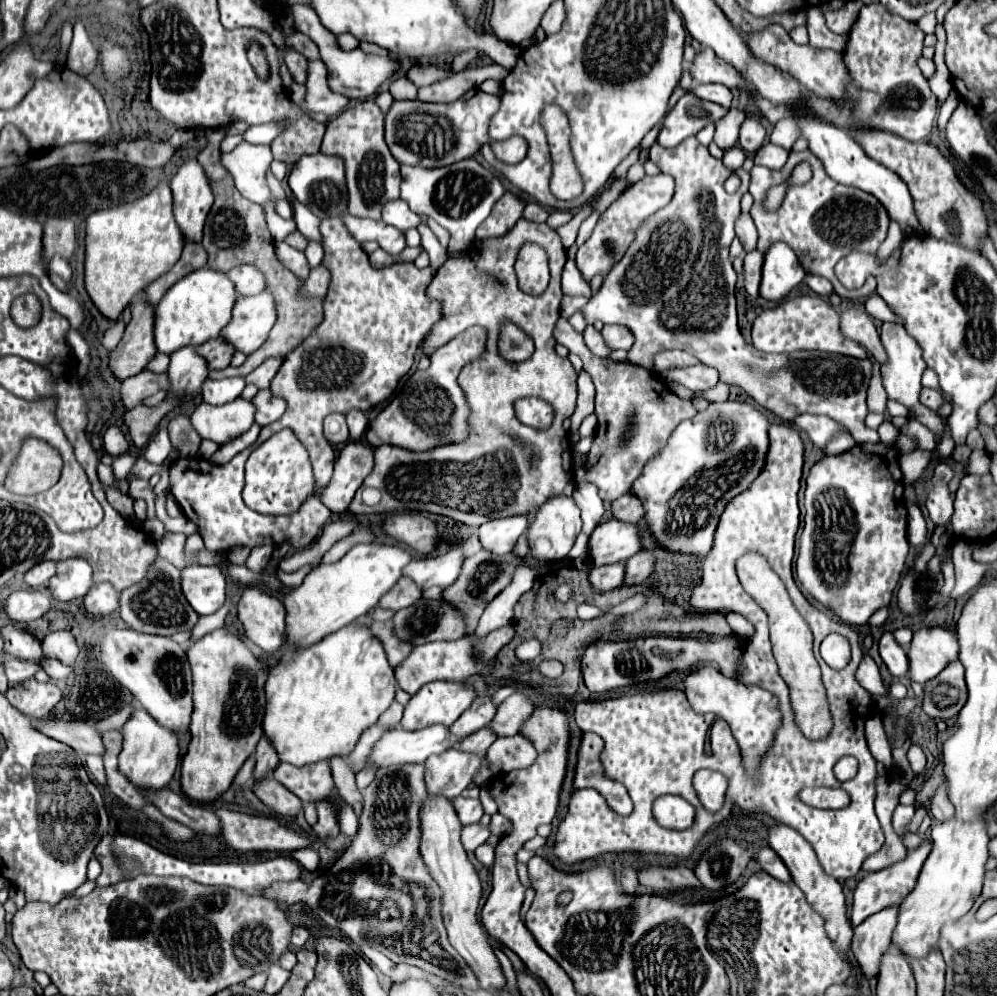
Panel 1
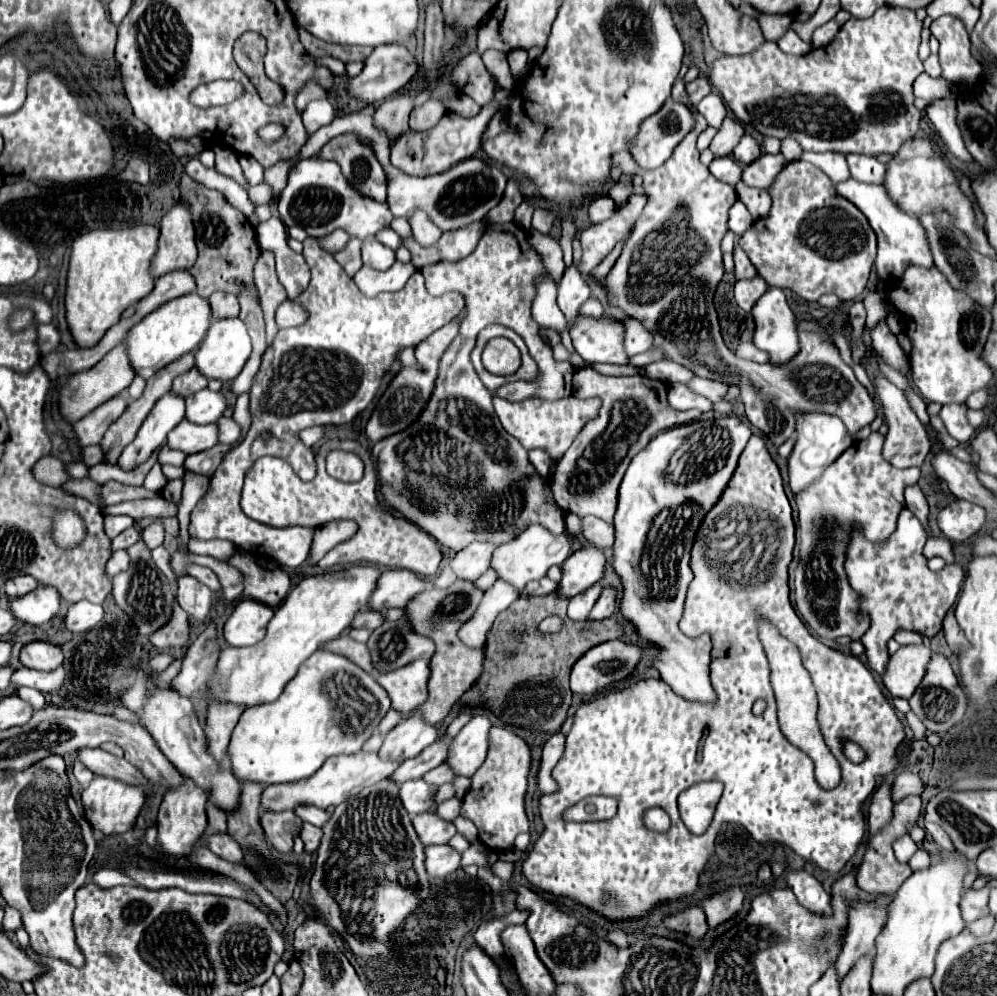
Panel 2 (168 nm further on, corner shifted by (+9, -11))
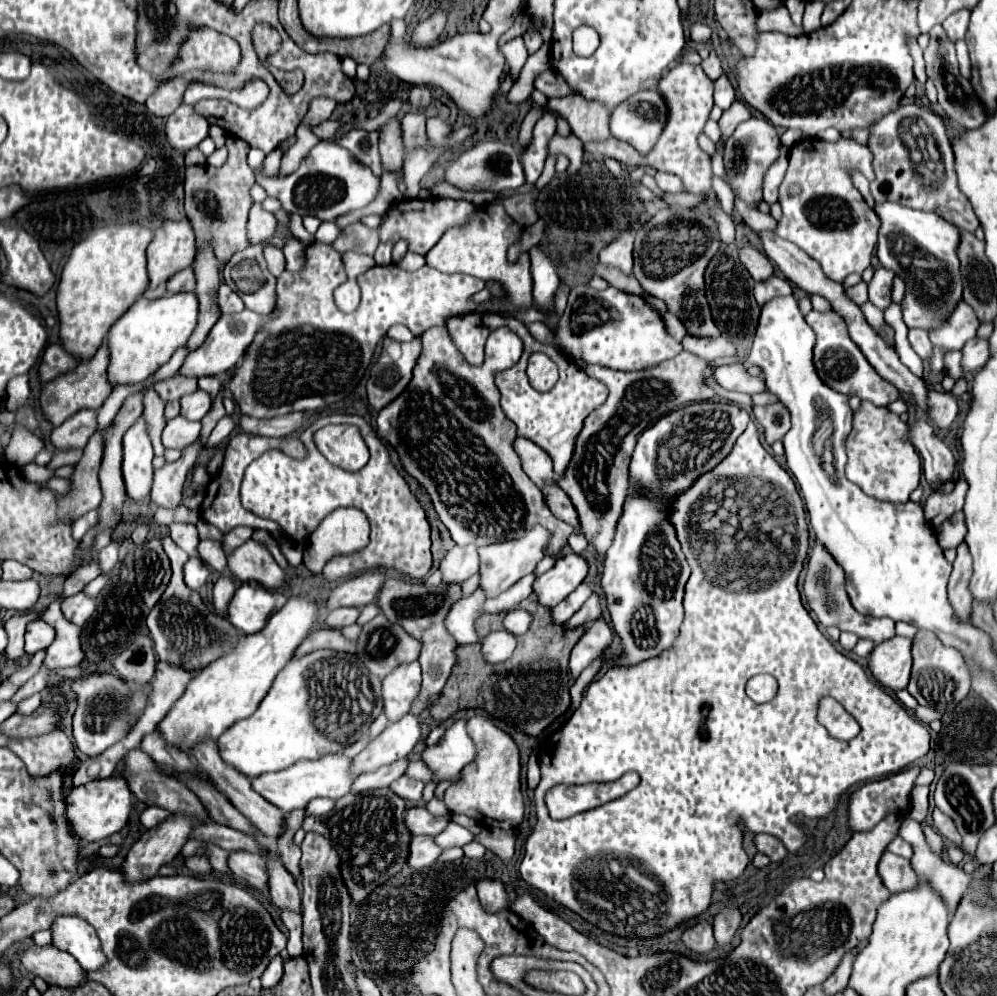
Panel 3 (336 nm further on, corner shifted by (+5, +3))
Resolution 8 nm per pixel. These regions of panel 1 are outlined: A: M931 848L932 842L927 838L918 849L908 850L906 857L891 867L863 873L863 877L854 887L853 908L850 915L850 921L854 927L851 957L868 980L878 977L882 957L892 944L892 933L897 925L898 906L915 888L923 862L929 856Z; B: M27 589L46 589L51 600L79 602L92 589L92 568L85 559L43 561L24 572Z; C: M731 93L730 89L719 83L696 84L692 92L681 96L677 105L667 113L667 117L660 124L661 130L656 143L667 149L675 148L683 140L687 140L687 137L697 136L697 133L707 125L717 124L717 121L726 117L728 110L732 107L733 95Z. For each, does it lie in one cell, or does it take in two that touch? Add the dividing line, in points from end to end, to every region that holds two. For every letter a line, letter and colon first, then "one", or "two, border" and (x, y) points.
A: two, border (897, 907), (887, 906), (879, 909), (854, 927)
B: two, border (56, 562), (54, 574), (47, 582), (45, 588)
C: two, border (692, 91), (696, 96), (721, 104), (727, 110)

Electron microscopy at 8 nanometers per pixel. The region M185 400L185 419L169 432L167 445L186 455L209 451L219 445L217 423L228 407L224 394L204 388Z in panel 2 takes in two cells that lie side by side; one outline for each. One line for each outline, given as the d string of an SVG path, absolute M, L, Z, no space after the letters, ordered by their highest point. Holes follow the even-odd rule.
M208 388L198 390L195 394L185 398L185 419L194 424L218 423L218 420L227 409L226 397L221 391L212 391Z
M184 419L167 436L167 445L173 450L181 450L186 455L209 451L219 445L217 423L194 424Z

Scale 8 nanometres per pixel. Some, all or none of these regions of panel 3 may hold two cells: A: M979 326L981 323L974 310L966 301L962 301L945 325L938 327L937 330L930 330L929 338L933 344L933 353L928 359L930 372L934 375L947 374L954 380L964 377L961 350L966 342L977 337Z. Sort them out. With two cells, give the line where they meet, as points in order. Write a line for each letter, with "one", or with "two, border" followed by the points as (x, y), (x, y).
A: two, border (960, 351), (950, 350), (943, 357), (944, 373)

